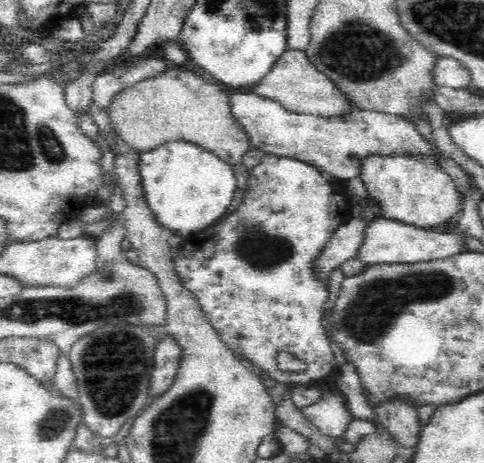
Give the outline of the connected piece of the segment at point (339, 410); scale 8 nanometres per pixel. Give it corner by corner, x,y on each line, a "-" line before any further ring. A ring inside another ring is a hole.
328,377
316,390
319,391
321,399
315,404
300,408
302,415
318,427
322,434
341,438
353,416
346,397
338,388
337,377

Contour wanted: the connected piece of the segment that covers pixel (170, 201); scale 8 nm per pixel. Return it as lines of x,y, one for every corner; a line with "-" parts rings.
170,140
150,151
142,151
141,154
139,165
145,197
148,206
162,226
176,230
179,236
189,241
199,231
210,229
226,214
230,202
234,200
234,193
238,189
236,175
231,164
189,140

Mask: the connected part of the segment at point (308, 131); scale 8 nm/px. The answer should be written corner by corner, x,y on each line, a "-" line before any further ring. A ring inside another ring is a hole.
244,90
242,94
230,94
230,108
242,131
248,135
251,146
268,154
301,160
319,168
327,178
335,177
343,182
360,176
362,159
369,155
418,153
431,155
428,142
403,116
362,110
353,107
340,116
318,116
286,110
282,104
262,98
259,94

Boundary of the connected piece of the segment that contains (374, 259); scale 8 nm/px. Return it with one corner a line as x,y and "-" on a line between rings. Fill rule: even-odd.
380,216
372,219
371,222
366,222
366,228
362,232
362,244
356,252
356,258
367,265
412,264
448,258
462,250
464,250
464,242
456,232
430,231
428,228
423,229

